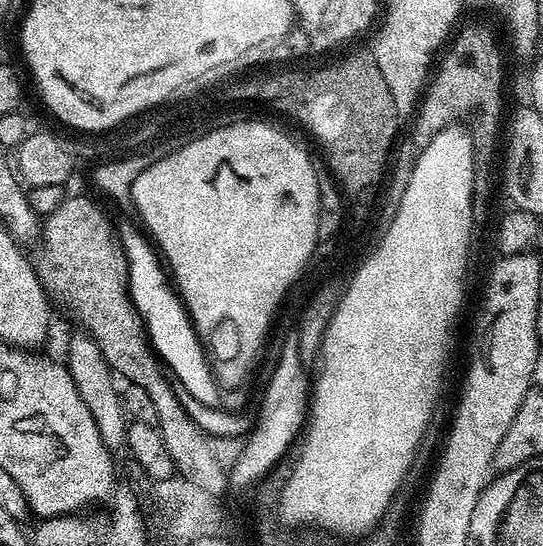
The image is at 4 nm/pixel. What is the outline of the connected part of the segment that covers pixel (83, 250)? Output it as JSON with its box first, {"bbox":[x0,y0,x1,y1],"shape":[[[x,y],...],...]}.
{"bbox":[33,196,229,495],"shape":[[[68,196],[61,207],[57,207],[57,211],[53,211],[42,222],[38,245],[39,254],[33,257],[33,264],[35,274],[39,276],[39,282],[43,284],[48,298],[56,306],[64,305],[71,312],[72,319],[95,340],[97,347],[101,347],[101,353],[105,355],[112,370],[122,380],[124,377],[124,382],[145,387],[145,391],[149,391],[157,428],[161,439],[165,439],[165,448],[169,450],[169,459],[173,459],[176,474],[208,495],[222,494],[222,489],[229,485],[228,474],[211,450],[212,442],[208,435],[195,425],[179,402],[172,378],[170,380],[166,377],[168,374],[147,335],[147,326],[143,324],[143,317],[131,298],[131,286],[127,279],[127,255],[117,240],[116,230],[111,230],[110,219],[89,198]]]}

